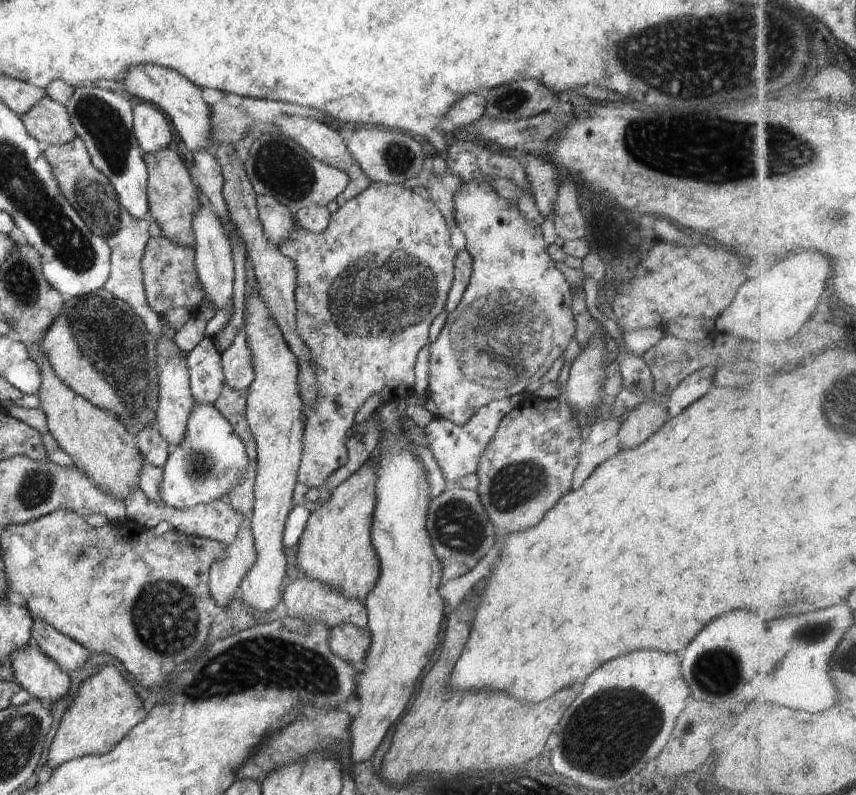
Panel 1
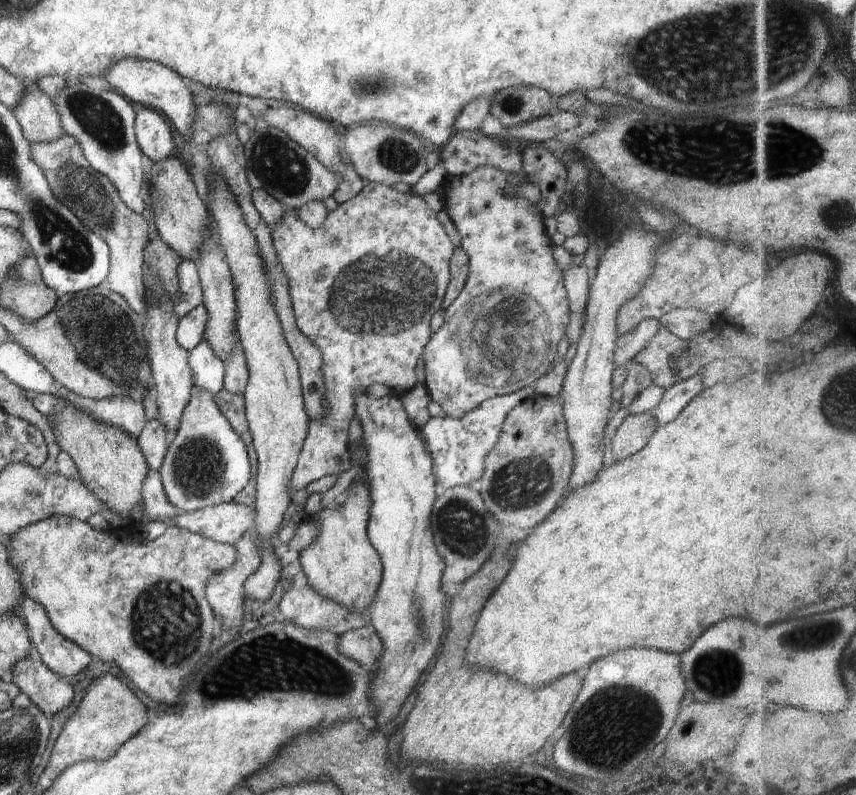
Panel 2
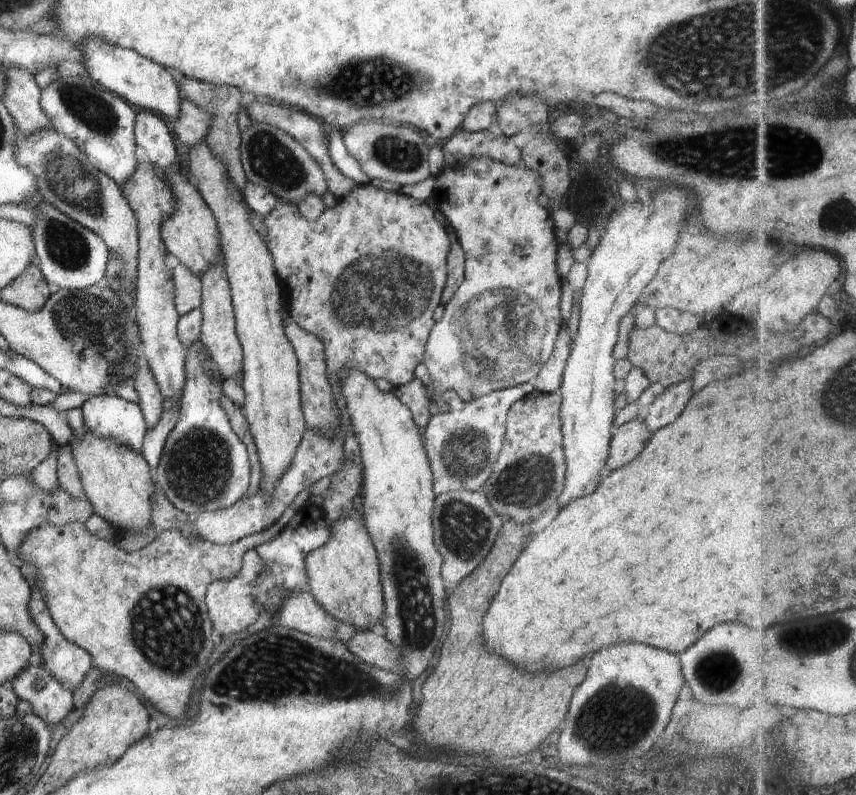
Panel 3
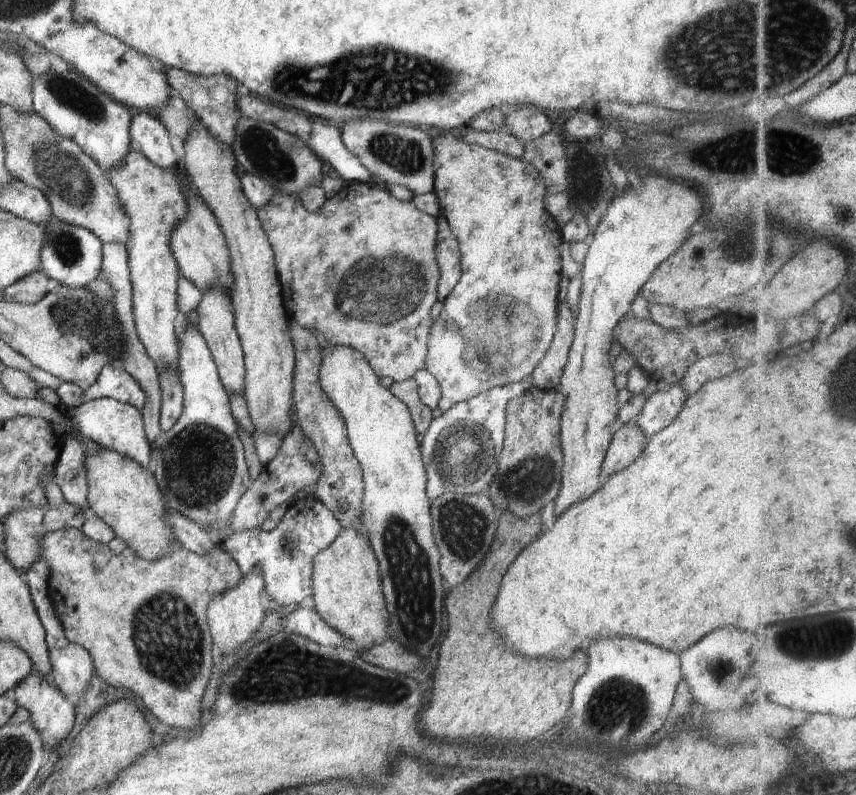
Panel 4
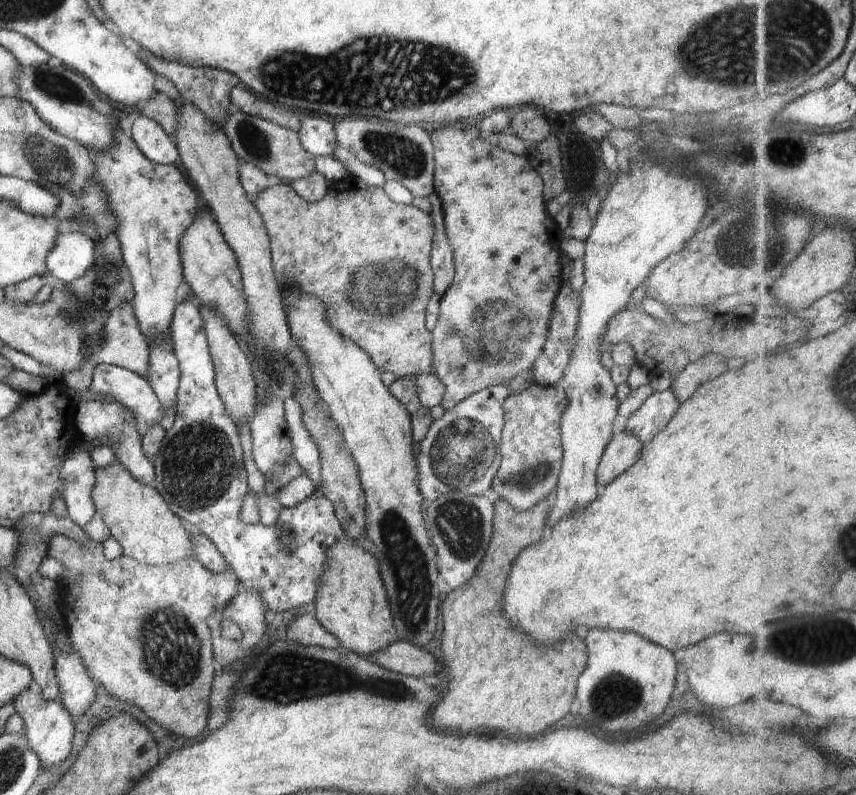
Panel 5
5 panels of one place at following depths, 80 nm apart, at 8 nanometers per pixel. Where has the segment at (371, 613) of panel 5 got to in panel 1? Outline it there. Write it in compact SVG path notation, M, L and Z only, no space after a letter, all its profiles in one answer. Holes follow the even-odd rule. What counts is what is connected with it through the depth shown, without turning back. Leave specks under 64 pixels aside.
M367 461L355 474L340 482L330 497L311 509L304 533L299 540L295 558L298 568L307 578L334 586L346 598L364 601L380 577L380 562L372 547L372 524L376 510L376 480L378 464Z

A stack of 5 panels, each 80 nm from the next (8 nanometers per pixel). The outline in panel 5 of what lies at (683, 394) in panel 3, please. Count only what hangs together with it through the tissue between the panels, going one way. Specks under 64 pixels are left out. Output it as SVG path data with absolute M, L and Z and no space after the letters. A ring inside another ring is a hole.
M670 388L663 392L654 391L644 401L644 404L636 410L636 412L633 412L630 416L628 416L626 419L626 425L624 426L624 431L633 434L645 445L651 440L654 440L654 437L666 428L666 425L670 422L670 419L674 416L674 414L676 414L679 406L680 404L678 400L676 400L676 397Z

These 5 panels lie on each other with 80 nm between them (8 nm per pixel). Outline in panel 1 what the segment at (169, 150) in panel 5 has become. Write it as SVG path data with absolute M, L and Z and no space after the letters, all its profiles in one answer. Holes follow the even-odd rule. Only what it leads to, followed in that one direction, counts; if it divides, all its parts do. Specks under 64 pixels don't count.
M148 102L132 106L133 132L143 153L156 154L172 142L172 126L159 108Z

